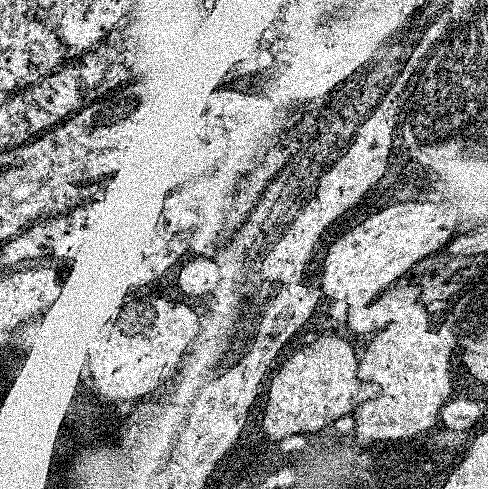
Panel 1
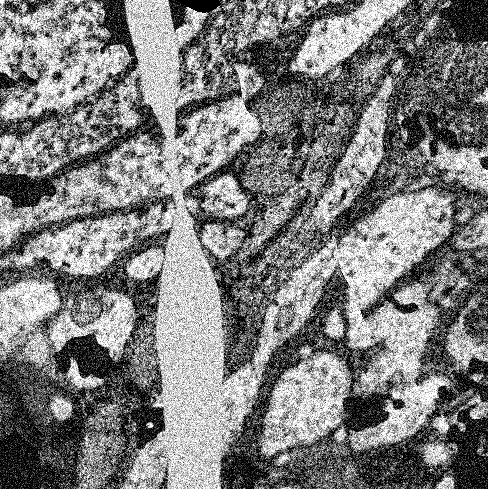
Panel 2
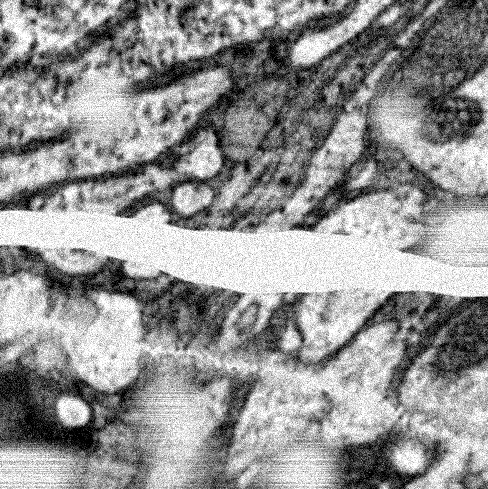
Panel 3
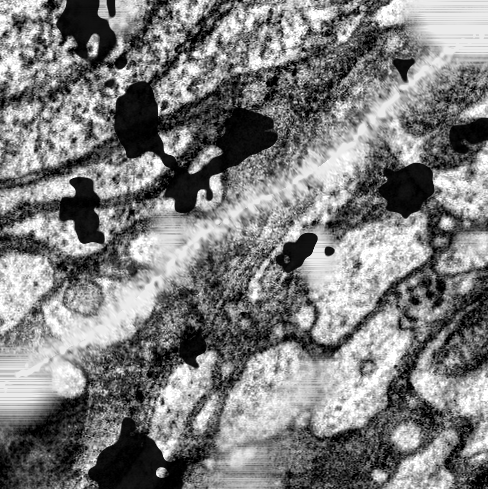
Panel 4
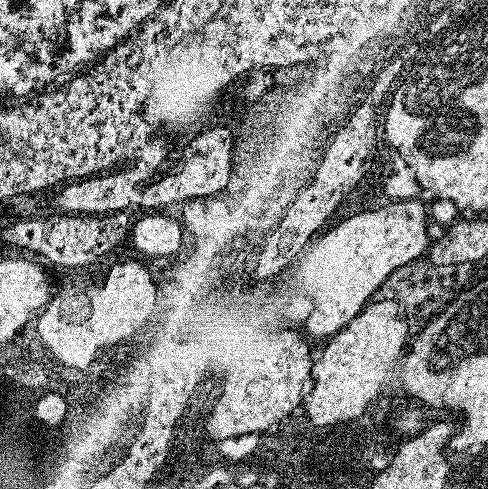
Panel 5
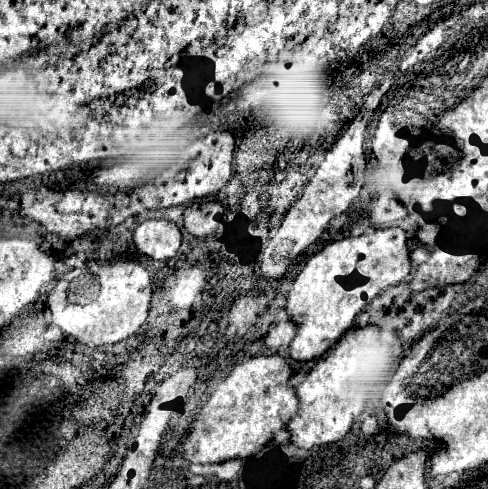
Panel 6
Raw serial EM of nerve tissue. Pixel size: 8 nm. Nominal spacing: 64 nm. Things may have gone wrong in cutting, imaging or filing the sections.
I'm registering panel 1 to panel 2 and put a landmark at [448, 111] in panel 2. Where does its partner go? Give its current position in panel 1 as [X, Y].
[456, 128]

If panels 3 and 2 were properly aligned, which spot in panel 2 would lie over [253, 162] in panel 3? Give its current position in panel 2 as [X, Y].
[286, 200]

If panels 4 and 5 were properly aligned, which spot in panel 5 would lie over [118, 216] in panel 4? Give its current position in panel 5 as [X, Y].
[114, 231]

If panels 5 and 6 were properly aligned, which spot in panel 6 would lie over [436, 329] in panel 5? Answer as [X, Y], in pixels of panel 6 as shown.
[426, 349]

